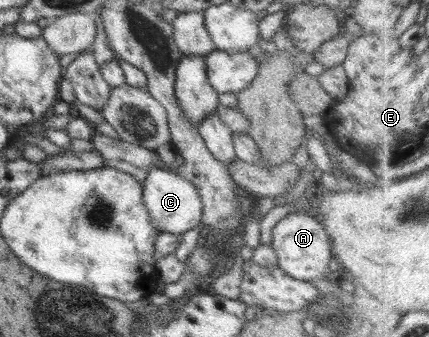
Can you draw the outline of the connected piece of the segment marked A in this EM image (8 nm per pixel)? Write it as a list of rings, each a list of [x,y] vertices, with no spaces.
[[[303,210],[289,212],[272,229],[271,245],[278,257],[277,265],[290,278],[312,284],[317,280],[327,279],[330,272],[328,263],[334,254],[328,233],[314,214],[308,214]]]

